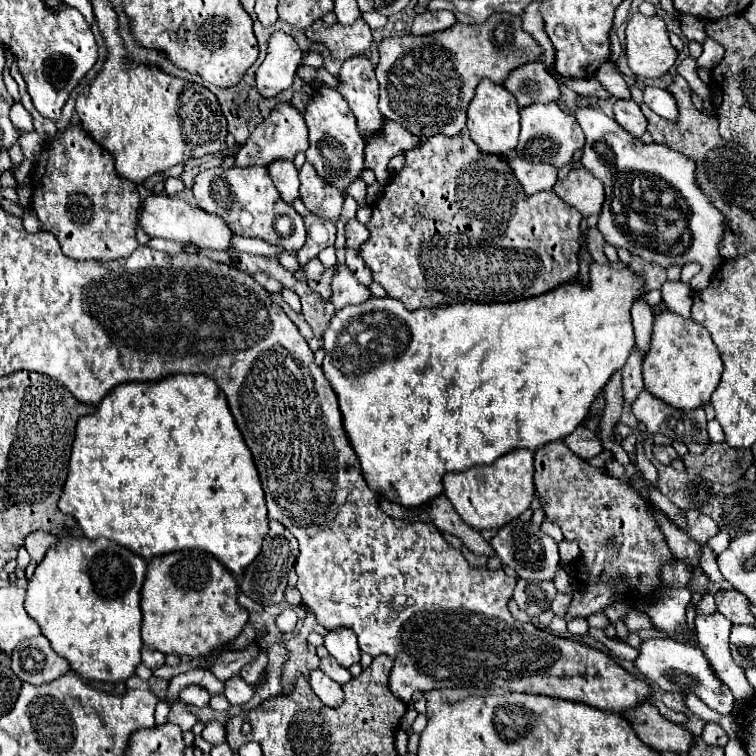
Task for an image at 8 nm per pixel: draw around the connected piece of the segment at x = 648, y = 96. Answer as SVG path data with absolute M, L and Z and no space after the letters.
M648 86L644 90L644 102L662 118L666 120L676 120L678 118L678 106L676 100L672 98L670 92L662 90L662 88L652 88Z

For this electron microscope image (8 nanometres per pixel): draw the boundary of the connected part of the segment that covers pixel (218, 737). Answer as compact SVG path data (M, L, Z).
M210 722L204 730L202 730L202 734L200 734L206 742L210 742L212 746L216 746L216 744L222 744L224 740L226 740L226 732L224 732L224 726L222 724L218 724L218 722Z

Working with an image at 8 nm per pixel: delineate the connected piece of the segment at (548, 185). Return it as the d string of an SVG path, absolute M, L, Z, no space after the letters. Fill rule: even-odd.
M508 156L506 164L522 184L526 196L532 196L542 190L552 190L558 180L558 170L550 164L530 164L526 160L520 160L518 156Z

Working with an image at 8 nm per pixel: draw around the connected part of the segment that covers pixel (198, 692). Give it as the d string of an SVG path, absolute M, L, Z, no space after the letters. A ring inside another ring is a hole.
M190 684L190 686L186 686L186 688L180 690L180 700L184 704L188 704L188 706L208 706L210 694L208 694L206 688Z

